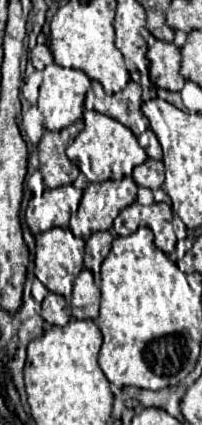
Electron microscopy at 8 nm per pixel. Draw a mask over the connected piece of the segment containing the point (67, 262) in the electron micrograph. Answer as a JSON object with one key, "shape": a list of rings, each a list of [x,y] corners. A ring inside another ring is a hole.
{"shape":[[[51,228],[47,232],[37,234],[37,248],[35,248],[35,276],[43,282],[45,288],[49,288],[53,294],[61,294],[65,298],[71,296],[71,286],[75,276],[83,270],[83,252],[85,242],[69,228]]]}

